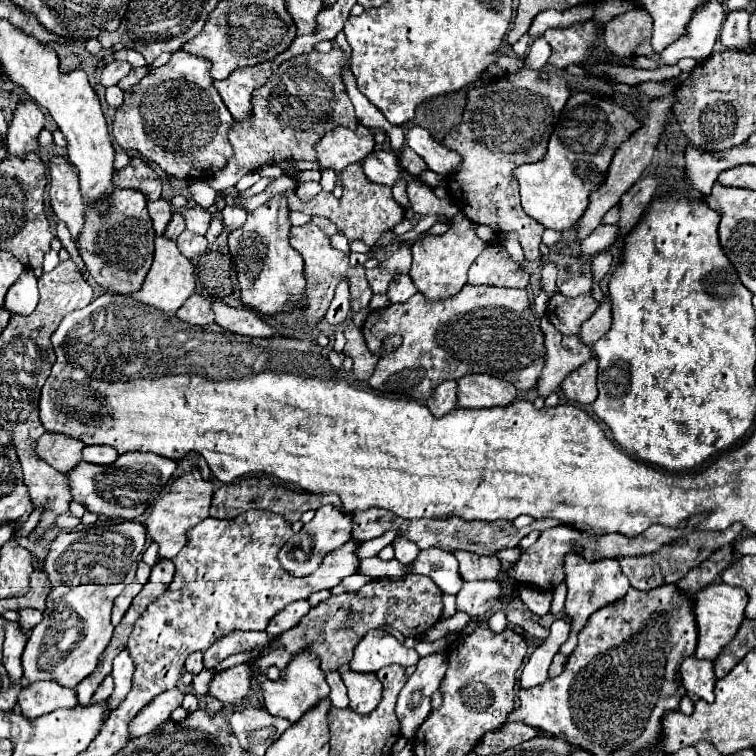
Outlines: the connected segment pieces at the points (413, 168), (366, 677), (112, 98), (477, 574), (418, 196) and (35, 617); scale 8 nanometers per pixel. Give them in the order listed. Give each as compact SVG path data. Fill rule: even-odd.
M408 146L402 148L402 152L400 152L400 162L402 162L402 166L404 166L412 176L420 176L424 170L428 170L426 162L422 162L422 158L420 158L414 150L410 150Z
M348 670L346 674L342 674L342 680L348 688L350 708L354 712L370 714L382 700L382 682L378 682L376 674Z
M117 85L110 86L106 89L105 98L110 106L118 108L123 102L124 92Z
M456 550L454 556L458 560L460 576L464 582L484 578L496 580L502 574L502 562L496 556L478 556L464 550Z
M414 178L410 184L408 184L408 200L410 200L410 208L416 212L416 214L444 214L448 218L456 216L458 214L458 206L452 202L452 198L444 198L444 200L438 200L432 192L430 186L426 186L422 180Z
M30 608L20 610L20 624L22 624L24 630L32 630L38 622L42 622L42 612L30 610Z

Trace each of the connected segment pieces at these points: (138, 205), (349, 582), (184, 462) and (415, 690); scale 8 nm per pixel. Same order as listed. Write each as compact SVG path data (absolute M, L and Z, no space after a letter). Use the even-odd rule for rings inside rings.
M116 188L106 202L106 214L104 202L86 208L86 226L78 238L78 252L90 276L102 288L116 294L134 294L142 288L154 252L154 228L146 210L146 198L136 190Z
M352 574L348 578L344 578L338 586L334 586L330 592L332 594L342 594L342 592L356 592L360 590L366 582L370 580L370 576L360 576L360 574Z
M191 452L188 456L184 456L182 460L178 460L178 468L182 468L182 470L198 468L205 480L211 477L211 471L205 459L195 452Z
M434 652L422 656L416 664L416 672L408 678L396 702L396 716L402 726L402 736L412 738L418 726L430 714L430 698L444 678L448 666L446 652Z

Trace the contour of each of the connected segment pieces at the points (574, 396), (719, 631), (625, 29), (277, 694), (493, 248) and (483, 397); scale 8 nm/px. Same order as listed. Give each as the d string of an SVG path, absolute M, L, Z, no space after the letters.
M590 358L578 370L574 370L570 376L564 378L560 388L568 402L592 404L596 400L596 394L598 394L596 392L596 370L598 370L598 360Z
M710 584L704 590L698 590L694 600L696 600L694 614L696 614L696 622L698 622L696 658L714 660L714 658L718 658L718 654L722 652L726 642L730 642L730 638L734 638L734 634L738 632L738 626L744 622L744 618L746 618L744 608L746 608L748 598L742 588L734 588L728 584Z
M634 8L626 14L616 16L604 28L606 46L620 60L636 56L652 56L654 50L650 46L650 36L652 36L652 18L642 8Z
M304 650L302 654L298 654L298 656L292 658L292 662L282 672L282 676L280 676L278 682L266 680L262 684L262 690L264 690L266 710L272 716L280 716L280 718L286 718L290 722L298 722L308 710L312 710L314 706L318 706L318 702L322 698L330 696L330 688L328 688L328 684L324 680L322 670L320 670L320 660L314 654L310 654L308 650Z
M488 244L488 248L472 264L472 284L525 288L529 280L530 274L510 260L502 244Z
M466 374L466 378L458 380L458 406L462 408L506 406L514 398L516 388L490 374Z

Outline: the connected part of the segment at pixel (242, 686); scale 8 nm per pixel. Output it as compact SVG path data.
M238 664L234 668L218 672L208 688L208 696L220 700L222 704L238 704L250 692L252 670L248 664Z

